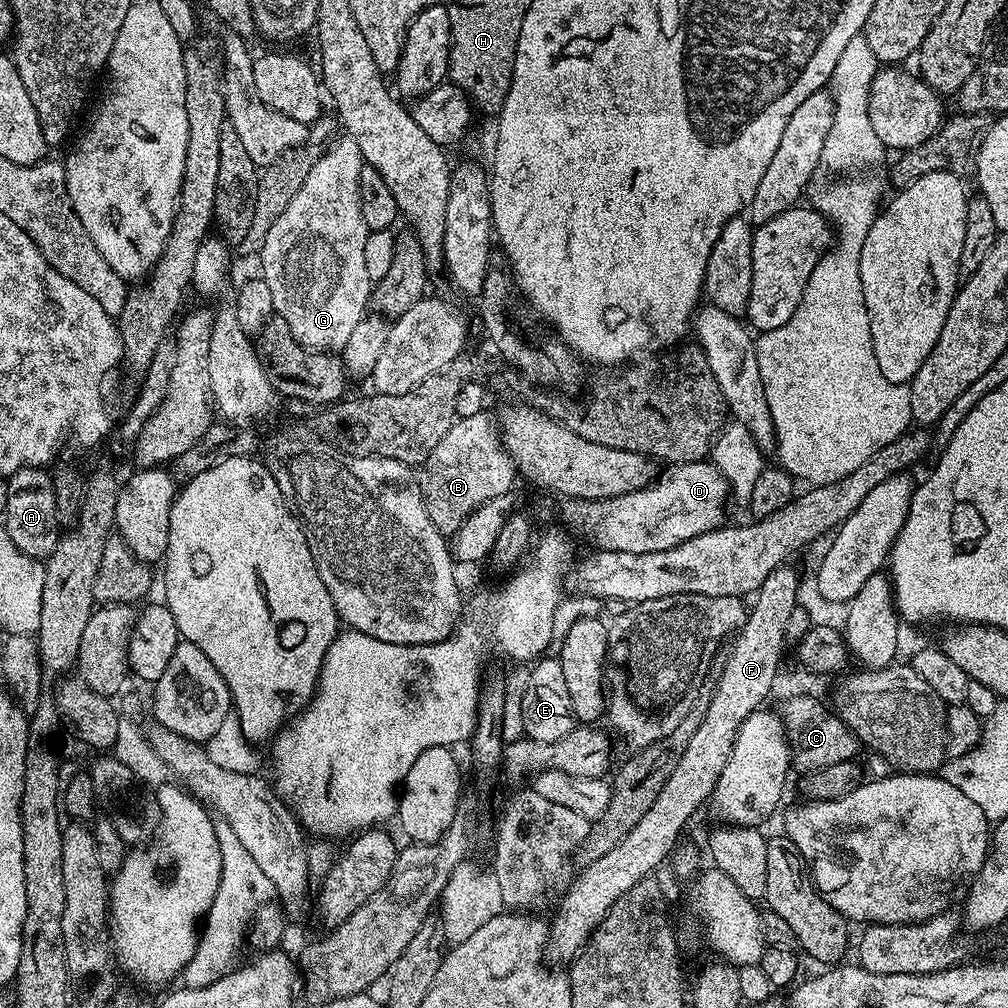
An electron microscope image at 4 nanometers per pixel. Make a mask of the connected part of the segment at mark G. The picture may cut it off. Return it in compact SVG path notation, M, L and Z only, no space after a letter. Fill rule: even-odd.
M347 134L338 136L321 151L310 174L306 174L306 182L302 182L302 190L298 190L298 194L290 198L290 206L278 214L258 253L260 268L264 271L261 272L262 278L266 286L270 286L270 294L274 298L273 313L286 318L290 334L294 334L302 347L333 354L346 346L350 333L369 311L374 287L365 261L369 230L366 222L362 222L362 202L358 202L358 174L362 174L364 165L362 150L358 150L358 142L354 142L354 138Z

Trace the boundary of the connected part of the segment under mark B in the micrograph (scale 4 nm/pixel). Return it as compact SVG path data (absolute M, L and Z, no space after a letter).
M482 411L470 414L470 418L456 419L422 466L424 480L422 476L419 486L426 514L430 514L430 522L445 534L455 534L474 509L494 498L509 495L513 491L512 483L518 480L514 462L500 440L497 421L488 415Z

